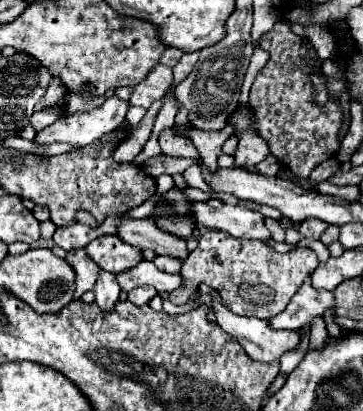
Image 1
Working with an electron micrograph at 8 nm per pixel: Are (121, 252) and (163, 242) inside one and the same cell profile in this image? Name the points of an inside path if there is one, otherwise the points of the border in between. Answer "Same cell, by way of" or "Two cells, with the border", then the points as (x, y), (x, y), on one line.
Two cells, with the border (117, 236), (121, 238), (121, 241), (142, 251)

